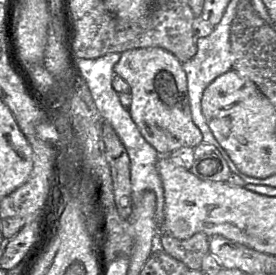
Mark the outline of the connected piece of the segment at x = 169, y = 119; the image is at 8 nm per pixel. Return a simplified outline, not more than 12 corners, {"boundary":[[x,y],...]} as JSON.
{"boundary":[[159,47],[124,51],[114,73],[159,155],[203,142],[185,71]]}

